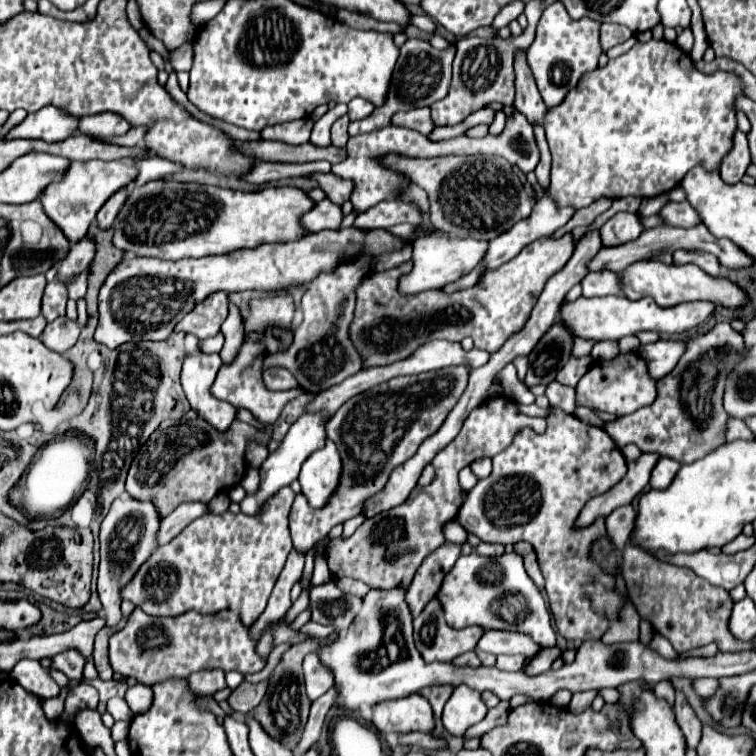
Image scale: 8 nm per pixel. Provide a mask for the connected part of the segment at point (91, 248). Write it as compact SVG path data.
M85 235L77 243L73 243L73 247L69 249L69 255L61 261L61 267L59 267L61 279L69 281L73 275L77 275L85 267L89 267L89 263L95 257L95 249L97 249L97 245L89 235Z

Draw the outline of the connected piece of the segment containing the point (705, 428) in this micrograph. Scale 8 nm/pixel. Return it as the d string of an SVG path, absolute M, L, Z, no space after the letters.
M717 321L715 327L711 327L709 331L701 333L701 335L695 335L687 341L685 353L681 355L675 369L669 375L665 375L663 379L657 381L655 403L631 413L631 415L623 415L623 417L617 417L613 421L607 421L605 431L609 433L609 437L613 437L613 441L617 443L619 449L623 449L629 443L635 443L645 453L657 453L657 455L663 455L663 457L671 457L671 459L679 461L681 465L701 459L709 451L715 451L717 447L725 445L727 421L731 419L731 415L723 407L725 383L727 383L729 373L745 357L747 357L747 347L745 347L743 335L739 331L735 331L729 321Z

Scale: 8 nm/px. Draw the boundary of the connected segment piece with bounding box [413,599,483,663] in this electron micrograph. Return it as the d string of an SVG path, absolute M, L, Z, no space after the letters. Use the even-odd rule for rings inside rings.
M437 599L429 601L425 609L415 617L415 643L421 657L427 663L433 661L453 661L457 655L473 651L477 639L483 635L481 627L451 629L443 619L443 609Z

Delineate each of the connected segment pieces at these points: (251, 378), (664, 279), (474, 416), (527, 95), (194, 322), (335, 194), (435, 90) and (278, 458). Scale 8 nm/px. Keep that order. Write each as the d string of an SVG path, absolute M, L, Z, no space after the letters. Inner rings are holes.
M245 341L241 345L241 351L237 355L237 359L231 363L231 365L223 365L221 371L217 373L217 379L211 387L211 395L217 397L217 399L223 399L223 401L229 401L233 407L245 407L253 413L253 417L261 423L273 423L277 421L277 417L281 415L283 407L297 399L299 395L305 395L305 393L311 393L311 395L317 395L315 391L307 391L301 387L289 389L289 391L267 391L265 385L263 385L263 379L261 379L261 361L263 361L263 347L257 345L257 343L249 343Z
M651 259L645 263L633 263L633 267L627 267L621 273L621 283L623 283L625 297L633 301L643 299L643 297L653 297L661 307L673 307L685 301L711 301L727 309L737 309L749 303L749 295L737 283L725 277L713 277L691 263L689 265L665 265L659 259Z
M491 397L479 407L475 407L465 419L459 435L435 455L435 479L429 485L415 485L407 501L389 511L369 517L351 537L335 537L329 541L329 545L323 551L323 557L329 565L331 575L335 579L351 577L367 583L369 587L395 587L401 583L405 583L407 587L423 559L445 541L441 527L457 515L463 503L457 479L459 471L465 465L471 465L475 459L493 457L501 453L525 427L533 429L535 433L543 433L545 419L519 413L515 403L507 397ZM387 553L397 555L397 559L387 561Z
M517 51L515 55L515 107L517 111L521 111L531 123L543 123L543 115L545 115L545 103L537 91L533 73L527 65L527 51Z
M217 291L213 295L209 295L209 299L201 301L191 313L187 313L175 327L175 331L185 331L185 333L193 333L199 339L207 339L219 333L221 323L227 319L227 309L229 309L229 301L227 301L227 293L225 291Z
M311 173L307 175L307 179L317 181L317 185L327 193L329 199L333 199L335 203L343 203L349 199L351 191L353 191L353 183L349 183L347 179L341 179L333 173Z
M407 39L399 51L401 51L401 55L395 65L395 73L393 73L391 87L389 87L389 93L395 93L395 97L391 95L387 99L385 107L377 107L369 117L365 117L361 121L350 122L349 135L361 135L361 133L371 133L375 129L383 129L391 123L393 113L409 111L409 109L417 109L417 107L429 107L431 103L443 99L447 95L449 83L451 83L451 63L453 63L453 55L455 55L453 47L447 51L437 51L435 47L429 45L429 41Z
M315 411L313 415L301 415L289 429L289 433L285 435L283 443L277 447L277 451L273 451L261 465L259 473L261 473L261 485L259 491L255 495L247 495L241 501L241 511L247 515L255 515L259 511L259 507L265 503L265 499L269 499L273 493L277 493L281 487L289 485L291 481L295 481L299 477L299 469L303 465L303 461L309 457L309 451L317 451L325 445L327 433L325 433L325 425L327 425L329 417L325 417L321 411Z

